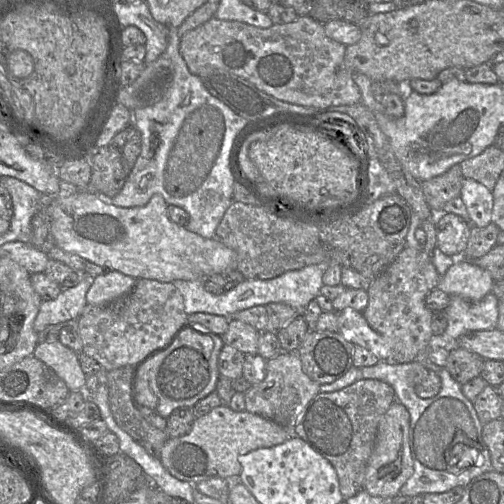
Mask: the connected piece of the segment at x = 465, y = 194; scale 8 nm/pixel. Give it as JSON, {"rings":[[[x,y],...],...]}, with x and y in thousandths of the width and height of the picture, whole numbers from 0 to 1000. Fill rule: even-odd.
{"rings":[[[921,353],[913,381],[937,448],[964,450],[974,440],[978,387],[960,367],[940,355]]]}

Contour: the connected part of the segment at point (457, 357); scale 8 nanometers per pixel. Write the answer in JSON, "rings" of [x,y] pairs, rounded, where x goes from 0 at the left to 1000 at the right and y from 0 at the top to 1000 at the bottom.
{"rings":[[[895,688],[883,730],[913,762],[954,744],[962,712],[915,688]]]}

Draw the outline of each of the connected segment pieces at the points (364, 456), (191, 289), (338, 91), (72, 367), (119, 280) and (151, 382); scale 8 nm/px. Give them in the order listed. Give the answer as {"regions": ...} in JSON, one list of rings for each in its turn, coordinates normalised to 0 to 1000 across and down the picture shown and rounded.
{"regions":[[[[716,752],[677,774],[631,780],[579,851],[579,863],[609,877],[663,925],[683,992],[722,970],[754,833],[784,794],[784,776],[772,762],[748,752]]],[[[653,516],[631,524],[605,528],[591,536],[569,538],[540,554],[490,554],[435,585],[413,579],[405,569],[405,554],[347,556],[341,562],[357,577],[371,625],[401,619],[456,629],[468,619],[494,613],[508,605],[528,607],[534,601],[565,601],[581,609],[591,621],[601,619],[611,601],[635,583],[643,565],[639,548],[651,532]]],[[[615,30],[532,56],[421,34],[357,77],[357,105],[381,147],[397,149],[403,133],[419,131],[488,157],[554,198],[627,214],[716,204],[700,145],[683,129],[685,101],[687,91],[653,75],[643,48]]],[[[117,675],[103,681],[75,681],[65,704],[105,732],[139,776],[167,774],[171,742],[159,726],[153,700]]],[[[212,536],[185,554],[171,583],[171,599],[179,605],[208,605],[258,581],[268,565],[266,550],[236,538]]],[[[367,653],[331,694],[294,714],[266,744],[262,784],[268,798],[274,806],[282,804],[308,813],[329,831],[353,810],[383,810],[391,798],[429,776],[429,764],[437,750],[433,710],[442,687],[444,679],[438,667]]]]}

